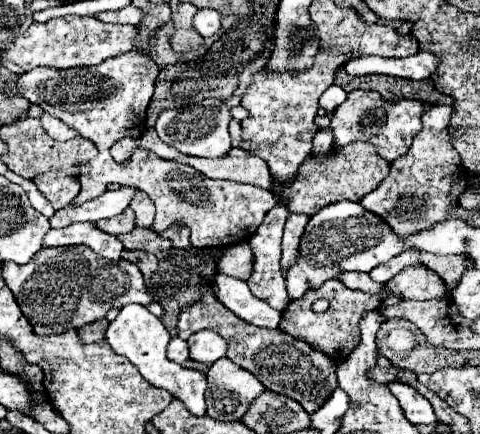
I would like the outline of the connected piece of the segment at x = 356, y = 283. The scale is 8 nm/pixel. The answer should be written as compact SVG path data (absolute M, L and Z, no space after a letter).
M345 272L336 276L344 286L352 288L352 290L362 290L362 292L372 292L372 294L378 294L384 286L377 282L374 282L368 273L363 272Z

